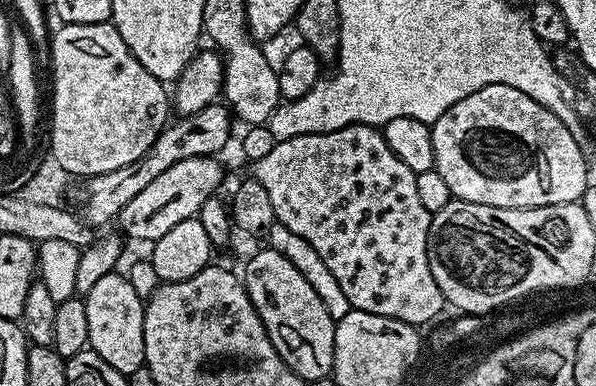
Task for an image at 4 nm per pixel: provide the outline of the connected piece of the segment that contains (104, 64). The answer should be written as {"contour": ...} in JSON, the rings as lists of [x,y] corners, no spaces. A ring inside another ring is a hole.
{"contour":[[[112,22],[92,23],[91,25],[67,23],[58,26],[58,28],[58,31],[55,32],[54,30],[51,35],[51,72],[53,71],[53,147],[51,147],[51,154],[59,159],[59,164],[73,177],[75,175],[92,177],[111,173],[112,170],[122,169],[125,165],[131,165],[133,162],[139,161],[151,149],[152,143],[156,141],[161,131],[170,122],[169,107],[171,111],[171,95],[167,90],[166,84],[156,79],[151,73],[147,73],[147,69],[143,69],[143,65],[133,56],[131,49],[127,49],[127,41],[123,41],[123,37],[118,33]]]}

